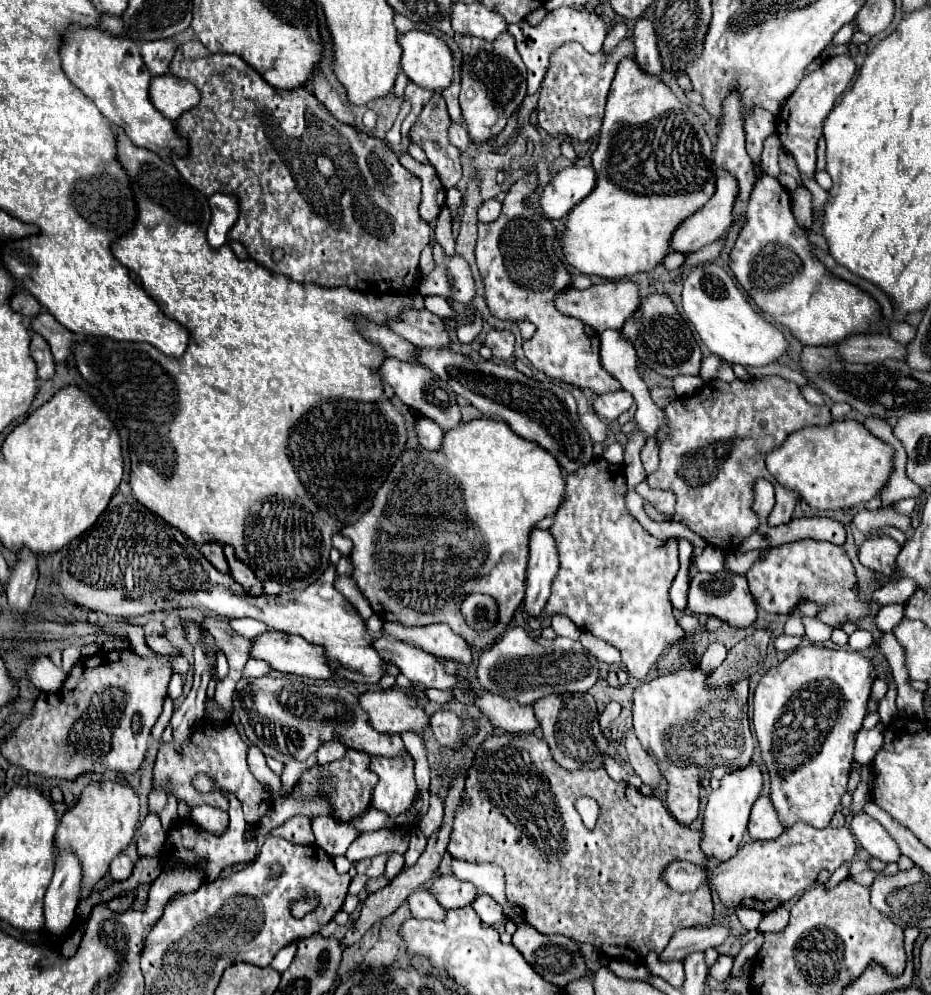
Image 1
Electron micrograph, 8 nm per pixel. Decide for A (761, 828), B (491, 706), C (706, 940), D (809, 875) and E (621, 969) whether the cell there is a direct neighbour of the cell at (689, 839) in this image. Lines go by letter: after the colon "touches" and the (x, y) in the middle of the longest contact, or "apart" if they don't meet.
A: apart
B: touches (514, 732)
C: touches (678, 930)
D: touches (695, 890)
E: touches (626, 961)

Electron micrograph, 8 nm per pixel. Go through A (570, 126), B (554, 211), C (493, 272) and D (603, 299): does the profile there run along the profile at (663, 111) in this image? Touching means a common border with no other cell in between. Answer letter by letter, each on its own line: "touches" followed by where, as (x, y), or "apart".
A: touches (608, 93)
B: touches (587, 194)
C: touches (566, 263)
D: touches (618, 279)

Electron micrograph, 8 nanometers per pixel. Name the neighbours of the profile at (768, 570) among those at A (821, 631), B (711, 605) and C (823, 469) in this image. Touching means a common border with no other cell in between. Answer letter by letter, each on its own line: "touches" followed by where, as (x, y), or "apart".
A: touches (823, 622)
B: touches (750, 590)
C: apart

